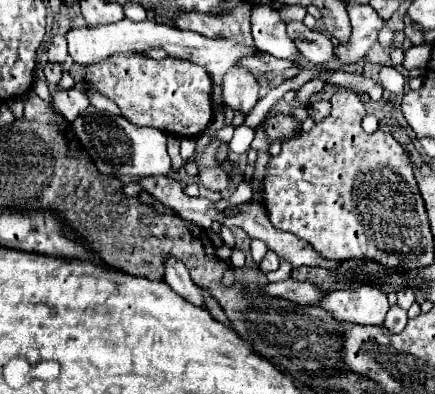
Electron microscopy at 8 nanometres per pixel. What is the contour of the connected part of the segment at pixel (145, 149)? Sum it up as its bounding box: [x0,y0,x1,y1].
[72,106,172,178]

